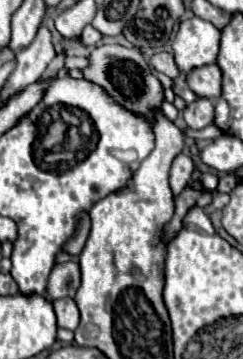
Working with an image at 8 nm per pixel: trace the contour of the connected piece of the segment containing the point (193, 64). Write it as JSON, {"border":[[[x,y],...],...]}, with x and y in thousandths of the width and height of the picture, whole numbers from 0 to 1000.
{"border":[[[790,47],[790,53],[749,58],[733,92],[708,109],[708,153],[716,153],[716,170],[724,170],[733,192],[741,192],[741,214],[765,220],[765,209],[790,192],[889,175],[897,120],[905,120],[905,81],[889,81],[864,58],[840,58],[823,47]]]}

